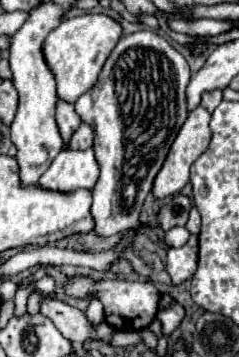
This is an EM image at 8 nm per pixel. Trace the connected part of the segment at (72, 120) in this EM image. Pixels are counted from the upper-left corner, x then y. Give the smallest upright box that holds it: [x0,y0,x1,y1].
[56,101,80,145]

